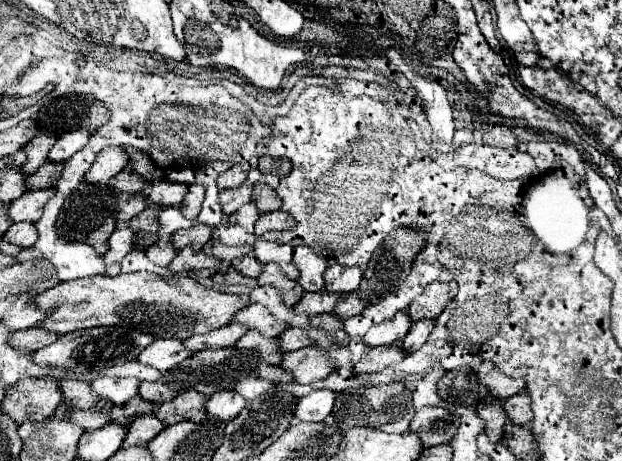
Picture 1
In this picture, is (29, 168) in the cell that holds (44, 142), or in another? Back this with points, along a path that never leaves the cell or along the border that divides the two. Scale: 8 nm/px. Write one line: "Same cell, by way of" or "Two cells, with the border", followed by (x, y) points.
Same cell, by way of (40, 155)

